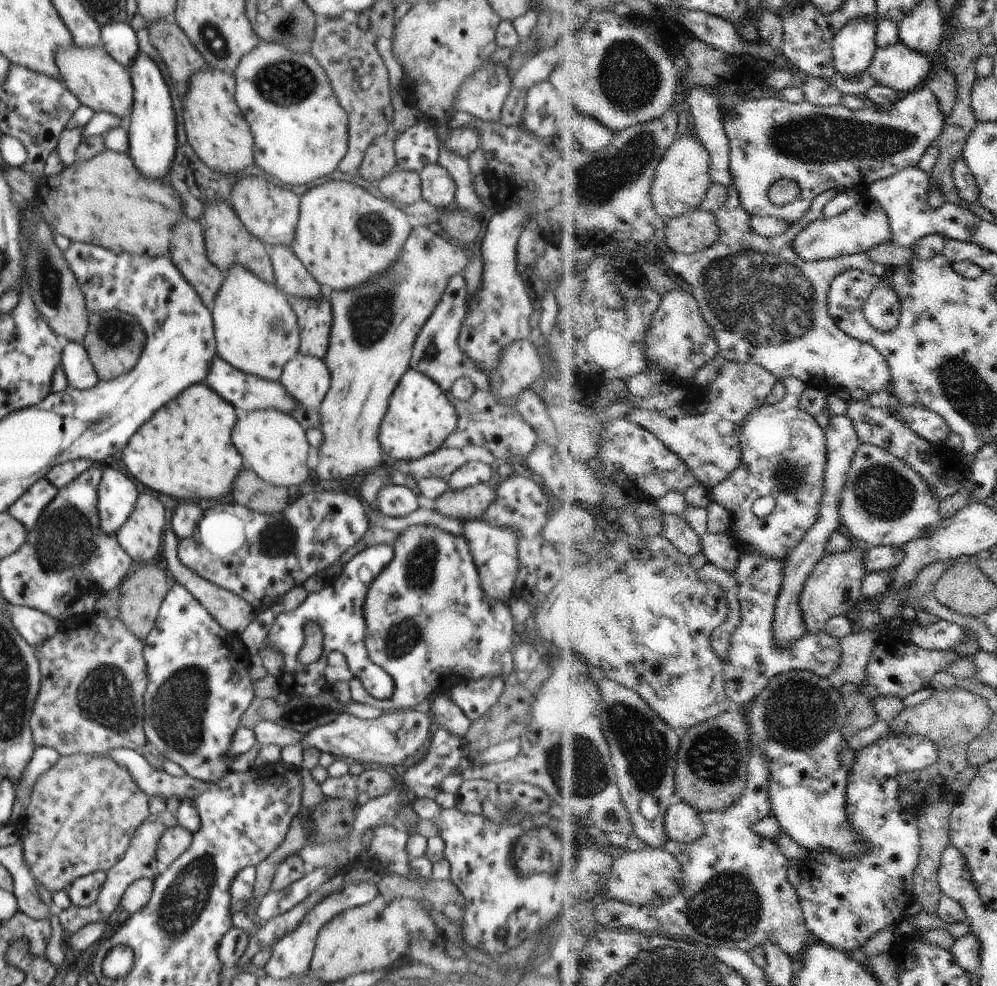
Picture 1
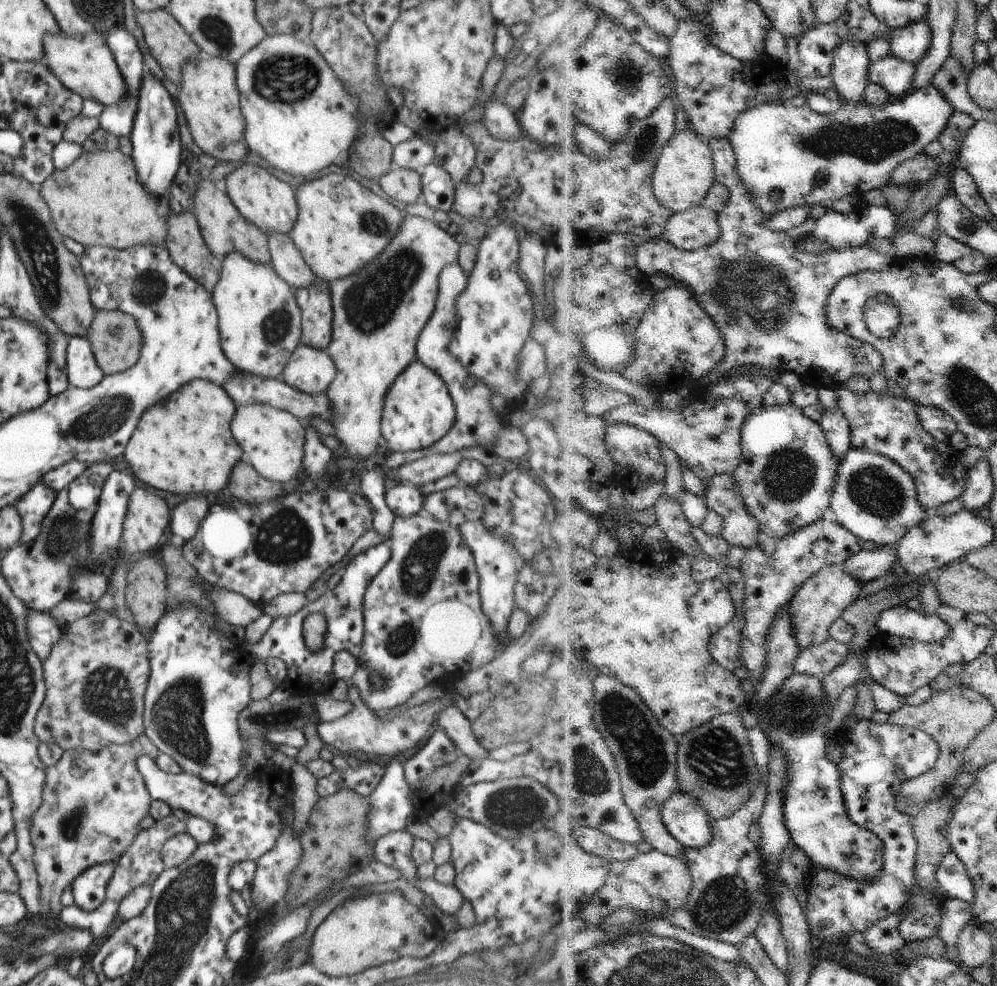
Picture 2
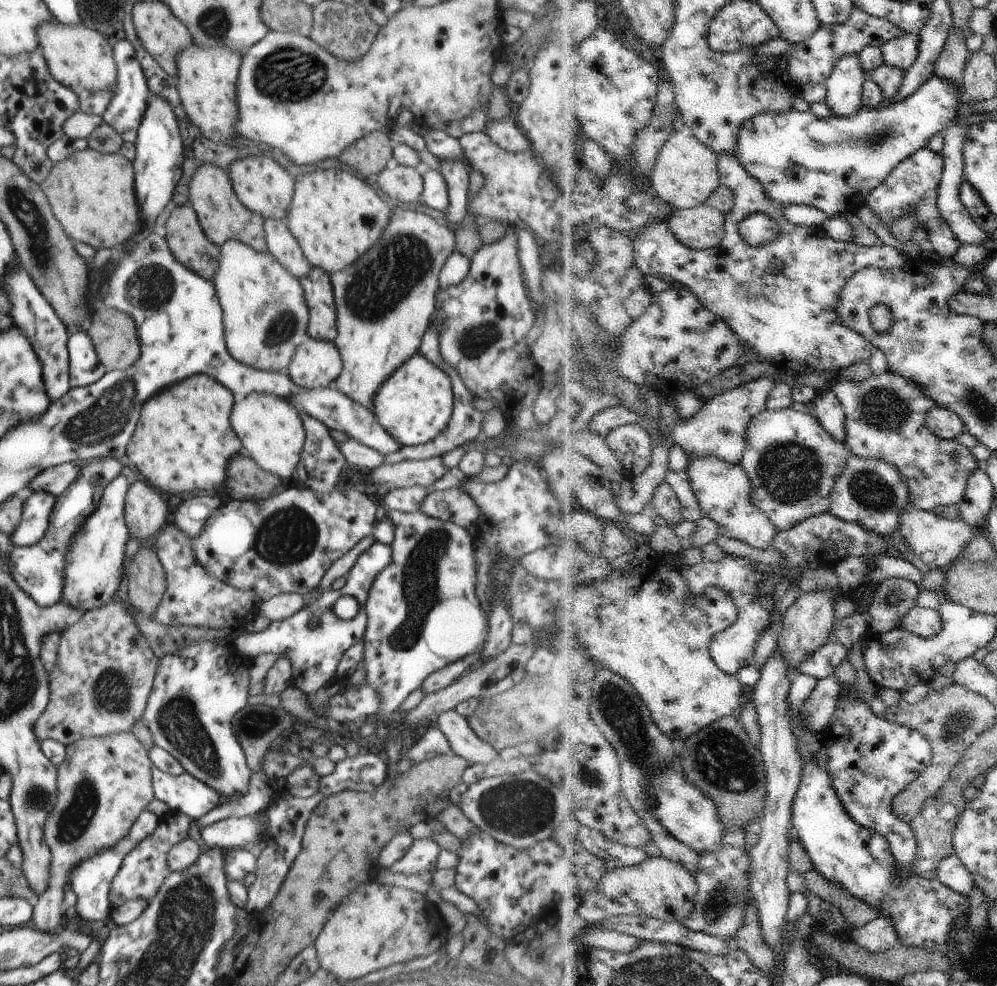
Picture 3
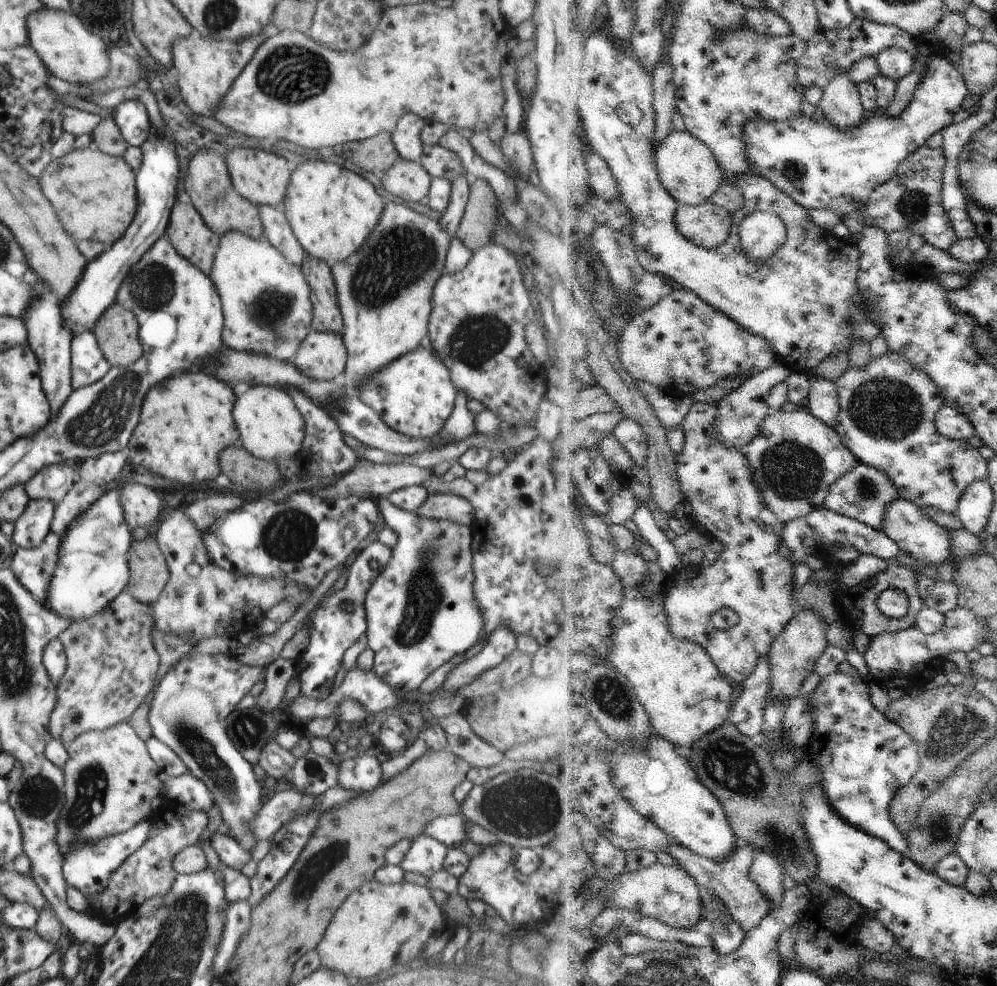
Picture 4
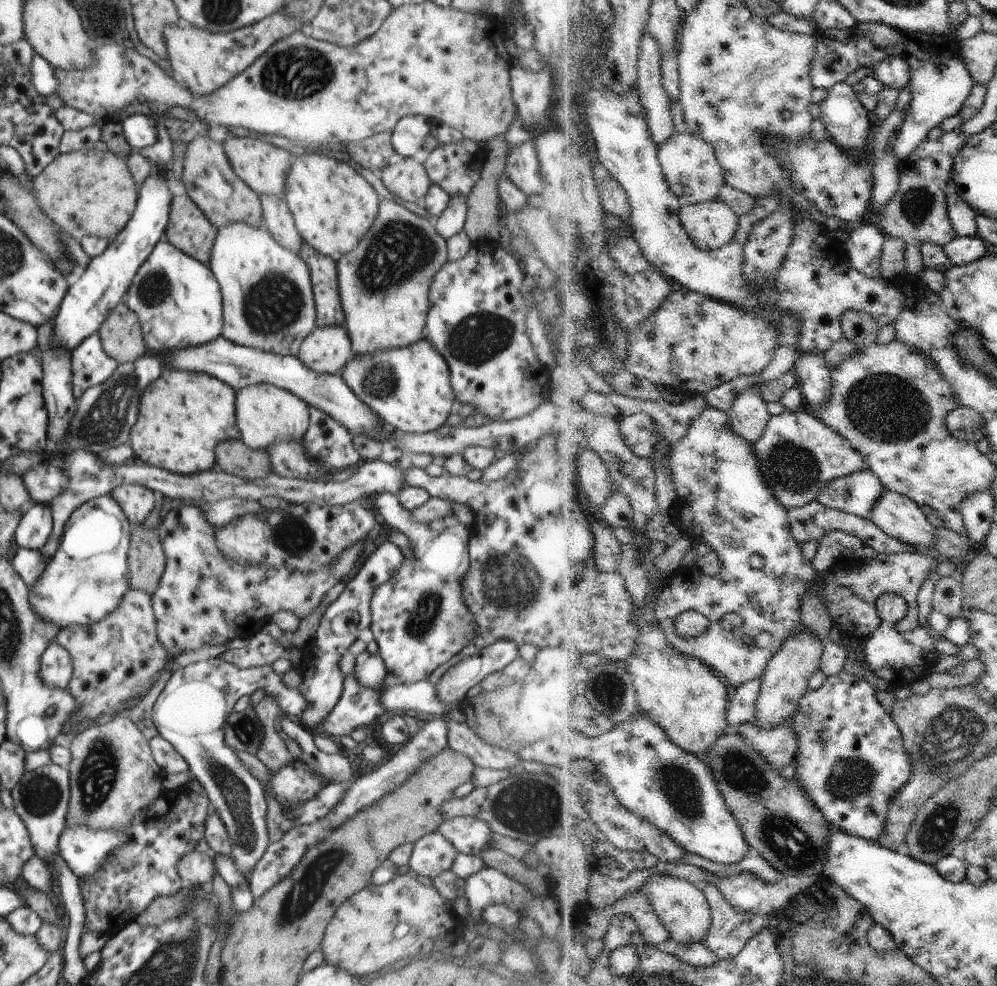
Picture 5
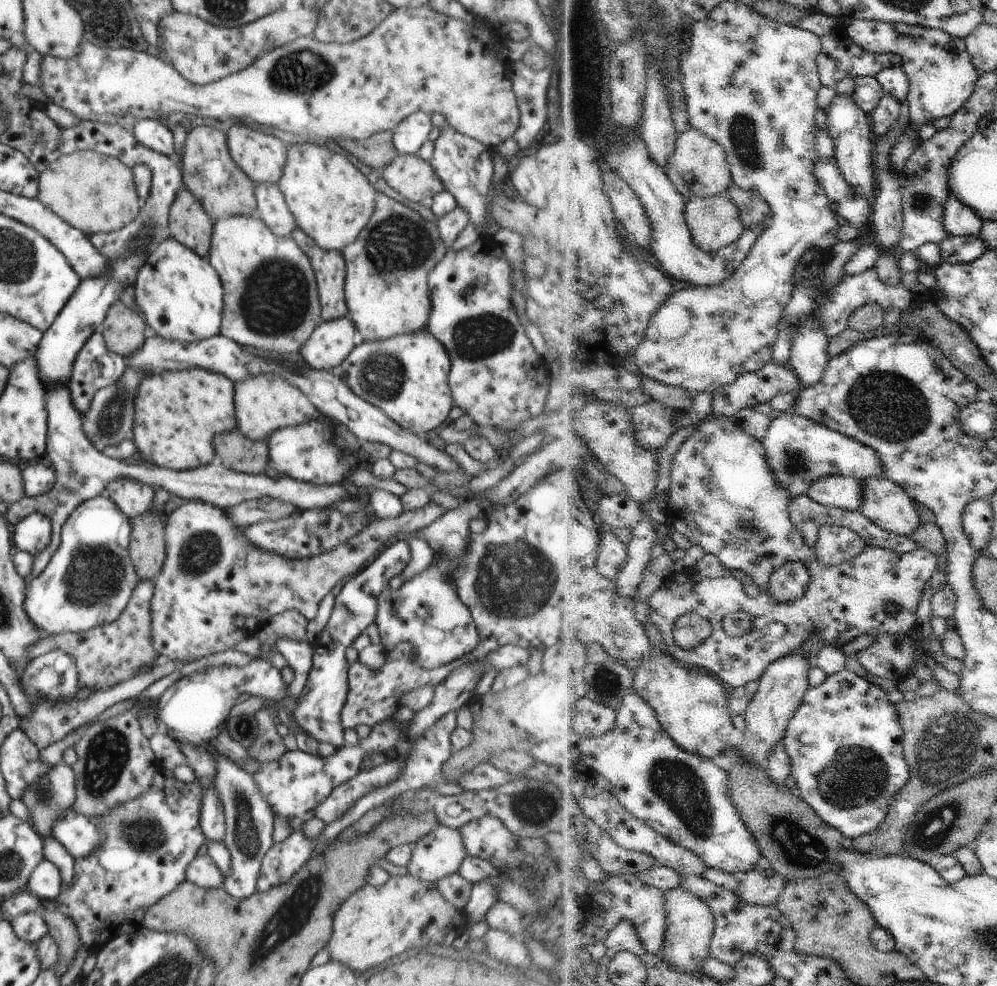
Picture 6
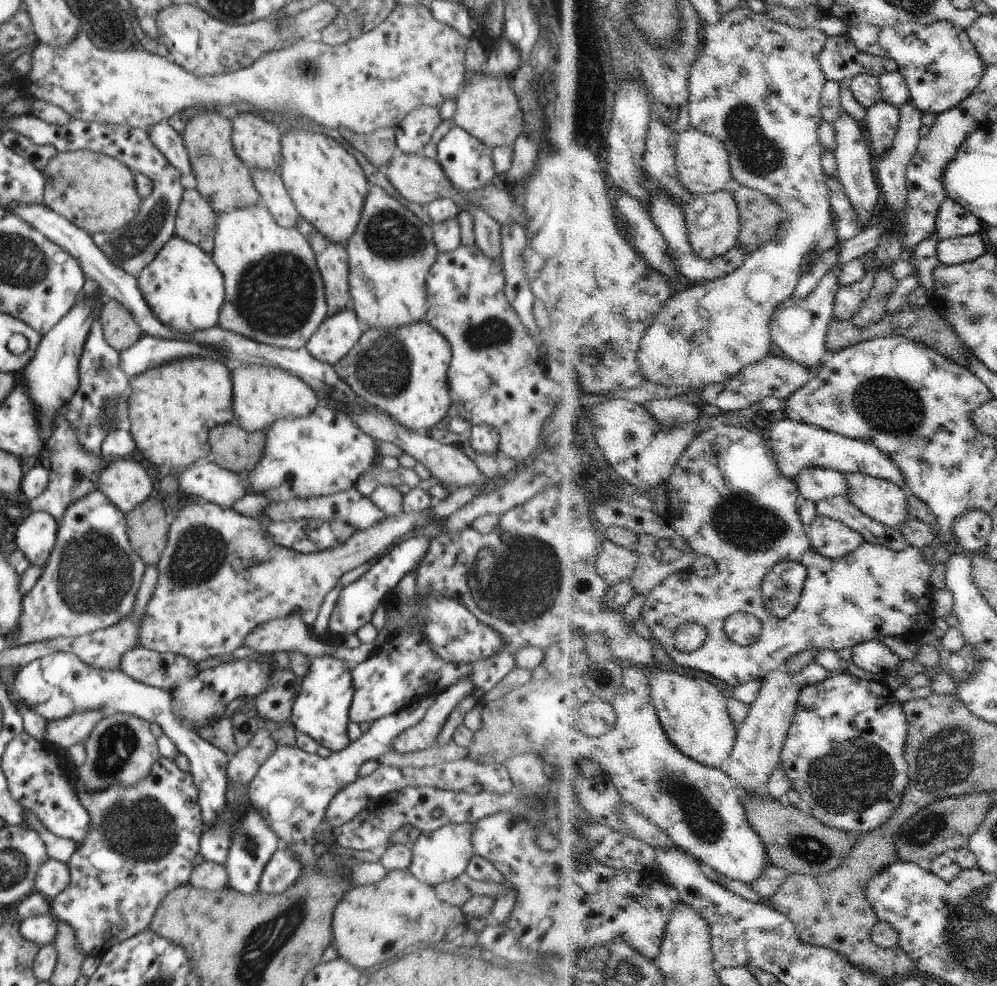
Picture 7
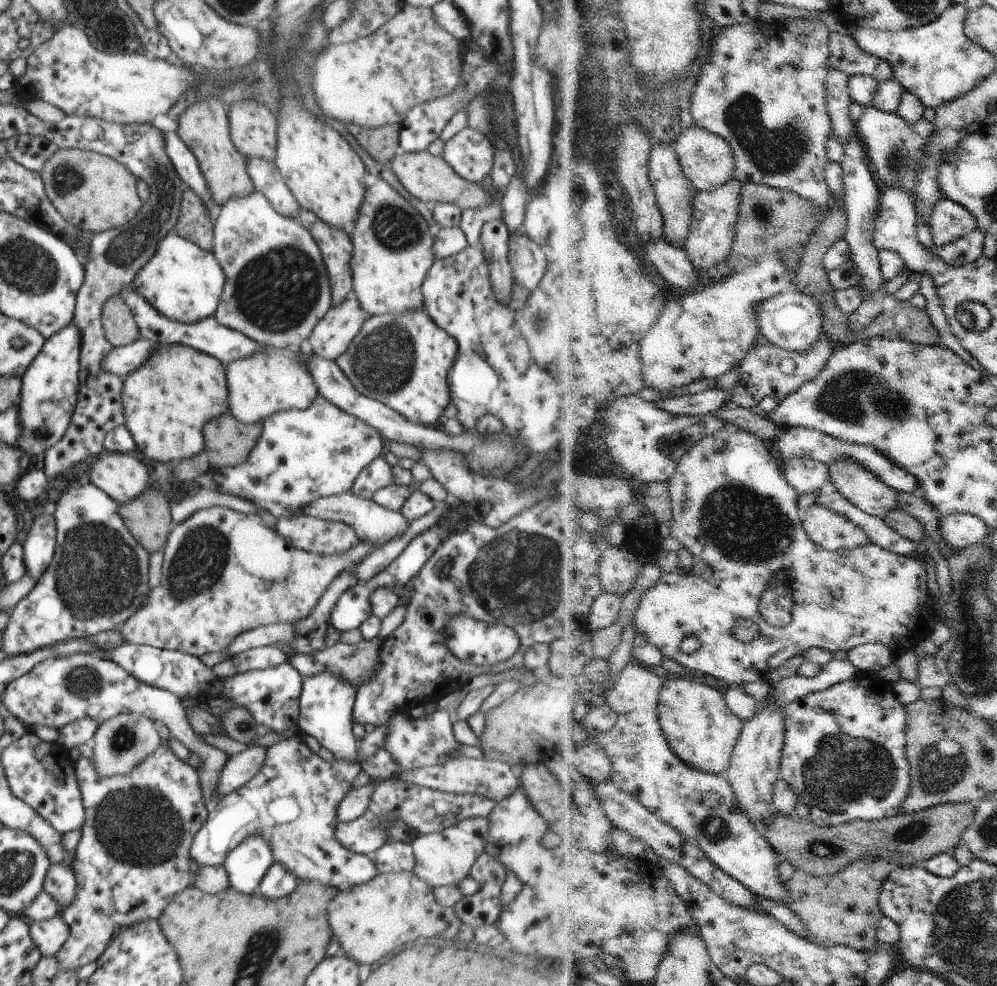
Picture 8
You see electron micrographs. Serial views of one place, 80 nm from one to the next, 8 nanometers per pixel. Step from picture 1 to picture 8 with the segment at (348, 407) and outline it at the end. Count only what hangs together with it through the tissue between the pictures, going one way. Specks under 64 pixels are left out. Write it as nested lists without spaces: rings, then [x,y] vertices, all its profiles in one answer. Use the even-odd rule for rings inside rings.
[[[378,177],[369,178],[359,212],[357,212],[357,220],[353,224],[353,232],[350,234],[351,295],[356,299],[359,308],[370,317],[403,316],[405,312],[413,312],[415,308],[421,307],[423,298],[420,285],[434,260],[432,243],[432,230],[417,214],[417,210],[389,187],[387,182]]]

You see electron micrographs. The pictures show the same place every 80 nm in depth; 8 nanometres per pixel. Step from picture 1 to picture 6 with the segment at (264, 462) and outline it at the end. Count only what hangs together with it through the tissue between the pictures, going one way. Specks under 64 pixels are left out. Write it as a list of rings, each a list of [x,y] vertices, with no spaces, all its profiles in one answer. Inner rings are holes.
[[[261,373],[234,384],[235,429],[252,441],[267,439],[280,428],[306,423],[316,412],[311,401],[294,384],[280,376]]]

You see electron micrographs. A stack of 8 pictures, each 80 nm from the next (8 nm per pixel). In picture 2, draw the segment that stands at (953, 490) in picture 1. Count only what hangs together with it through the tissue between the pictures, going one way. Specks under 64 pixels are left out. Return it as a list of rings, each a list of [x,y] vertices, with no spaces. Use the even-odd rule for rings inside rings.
[[[889,381],[886,392],[854,392],[846,385],[835,390],[838,405],[844,410],[852,430],[852,448],[879,453],[897,461],[913,477],[925,509],[934,512],[964,495],[970,470],[963,464],[963,451],[951,441],[939,442],[922,427],[918,410],[923,406],[899,395],[898,386]]]

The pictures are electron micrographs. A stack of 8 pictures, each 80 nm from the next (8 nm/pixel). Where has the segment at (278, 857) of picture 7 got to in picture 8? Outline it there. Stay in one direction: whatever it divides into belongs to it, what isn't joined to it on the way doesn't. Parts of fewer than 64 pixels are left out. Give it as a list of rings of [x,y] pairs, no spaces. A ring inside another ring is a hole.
[[[273,862],[261,882],[259,882],[256,894],[263,899],[277,900],[277,898],[284,898],[287,894],[291,894],[297,884],[297,878],[287,872],[281,864]]]

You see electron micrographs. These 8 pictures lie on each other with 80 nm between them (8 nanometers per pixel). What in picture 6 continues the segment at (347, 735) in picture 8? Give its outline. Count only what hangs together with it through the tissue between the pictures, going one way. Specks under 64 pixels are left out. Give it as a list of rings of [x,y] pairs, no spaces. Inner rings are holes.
[[[405,541],[388,544],[383,552],[370,562],[371,564],[360,569],[349,581],[345,580],[339,593],[334,596],[333,609],[325,627],[317,637],[306,681],[291,713],[293,724],[318,743],[327,742],[335,749],[344,745],[340,712],[348,691],[349,666],[345,659],[345,650],[369,624],[374,622],[378,594],[385,587],[397,583],[408,560],[409,547]]]

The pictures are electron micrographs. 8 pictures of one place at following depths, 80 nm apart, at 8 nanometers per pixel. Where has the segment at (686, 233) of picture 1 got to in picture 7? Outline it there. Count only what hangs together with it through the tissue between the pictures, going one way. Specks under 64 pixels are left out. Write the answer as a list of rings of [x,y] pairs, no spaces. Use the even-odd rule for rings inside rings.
[[[732,187],[713,194],[694,193],[684,206],[689,242],[696,254],[712,261],[736,246],[742,231],[740,207]]]

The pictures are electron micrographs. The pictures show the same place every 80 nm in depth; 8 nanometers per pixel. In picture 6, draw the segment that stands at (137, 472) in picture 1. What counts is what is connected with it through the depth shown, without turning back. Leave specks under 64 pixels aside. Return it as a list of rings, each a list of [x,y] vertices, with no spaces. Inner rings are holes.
[[[189,367],[151,373],[149,378],[141,379],[138,384],[134,400],[131,439],[143,459],[155,466],[184,471],[207,464],[215,458],[215,452],[211,448],[213,436],[217,432],[231,431],[235,429],[235,426],[234,386],[225,375],[201,367]]]

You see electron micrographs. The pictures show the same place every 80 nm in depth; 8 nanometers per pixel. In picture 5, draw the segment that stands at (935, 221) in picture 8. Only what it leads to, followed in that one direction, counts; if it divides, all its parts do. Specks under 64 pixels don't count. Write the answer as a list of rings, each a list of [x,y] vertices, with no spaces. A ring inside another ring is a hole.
[[[951,180],[946,189],[948,194],[948,213],[953,228],[959,237],[972,237],[978,234],[979,213],[962,197],[956,183]]]

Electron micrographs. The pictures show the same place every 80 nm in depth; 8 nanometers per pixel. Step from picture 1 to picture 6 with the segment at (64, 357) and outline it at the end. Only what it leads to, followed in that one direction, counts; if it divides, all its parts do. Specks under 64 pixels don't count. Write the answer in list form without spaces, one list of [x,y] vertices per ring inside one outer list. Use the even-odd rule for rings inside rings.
[[[101,330],[93,331],[76,354],[70,379],[67,384],[71,404],[78,410],[80,418],[81,414],[88,411],[93,395],[95,395],[99,389],[116,383],[125,368],[125,360],[118,354],[111,352],[105,346]]]

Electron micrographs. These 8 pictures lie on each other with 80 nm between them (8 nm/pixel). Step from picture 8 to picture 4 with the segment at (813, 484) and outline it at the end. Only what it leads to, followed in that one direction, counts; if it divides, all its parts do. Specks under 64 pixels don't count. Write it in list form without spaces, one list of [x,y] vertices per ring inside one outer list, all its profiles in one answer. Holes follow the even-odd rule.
[[[860,463],[857,468],[837,480],[829,489],[824,506],[842,515],[856,518],[873,528],[882,529],[884,520],[888,519],[888,508],[900,499],[900,490],[893,484],[892,477],[871,465]]]

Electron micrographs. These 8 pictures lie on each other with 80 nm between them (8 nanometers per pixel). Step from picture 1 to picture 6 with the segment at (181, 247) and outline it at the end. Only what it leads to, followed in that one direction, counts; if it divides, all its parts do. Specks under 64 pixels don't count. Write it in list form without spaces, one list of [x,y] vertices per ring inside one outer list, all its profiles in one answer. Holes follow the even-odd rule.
[[[187,189],[176,194],[169,209],[167,238],[190,248],[195,255],[207,258],[213,225],[198,198]]]

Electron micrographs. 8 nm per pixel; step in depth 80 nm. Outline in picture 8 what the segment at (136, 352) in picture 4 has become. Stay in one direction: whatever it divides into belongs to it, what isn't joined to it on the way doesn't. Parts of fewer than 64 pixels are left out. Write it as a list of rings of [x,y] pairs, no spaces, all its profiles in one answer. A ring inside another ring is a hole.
[[[117,295],[105,300],[100,320],[104,338],[112,348],[132,344],[140,337],[132,313]]]

